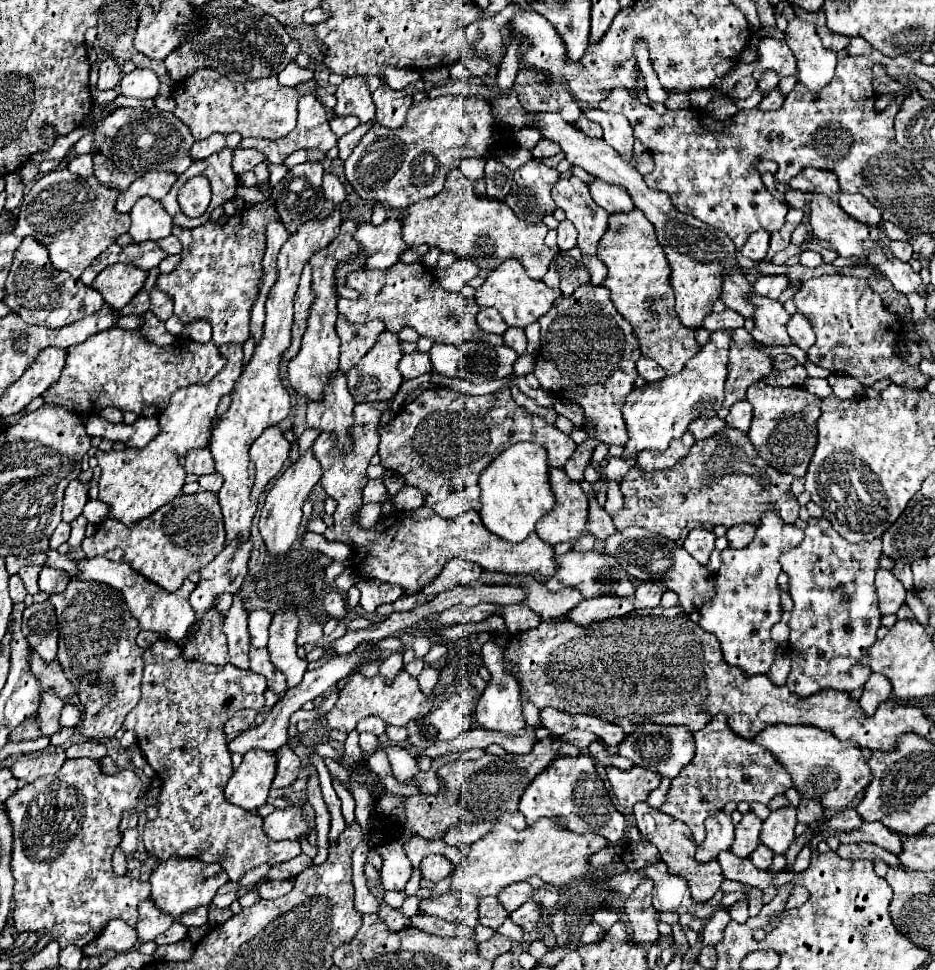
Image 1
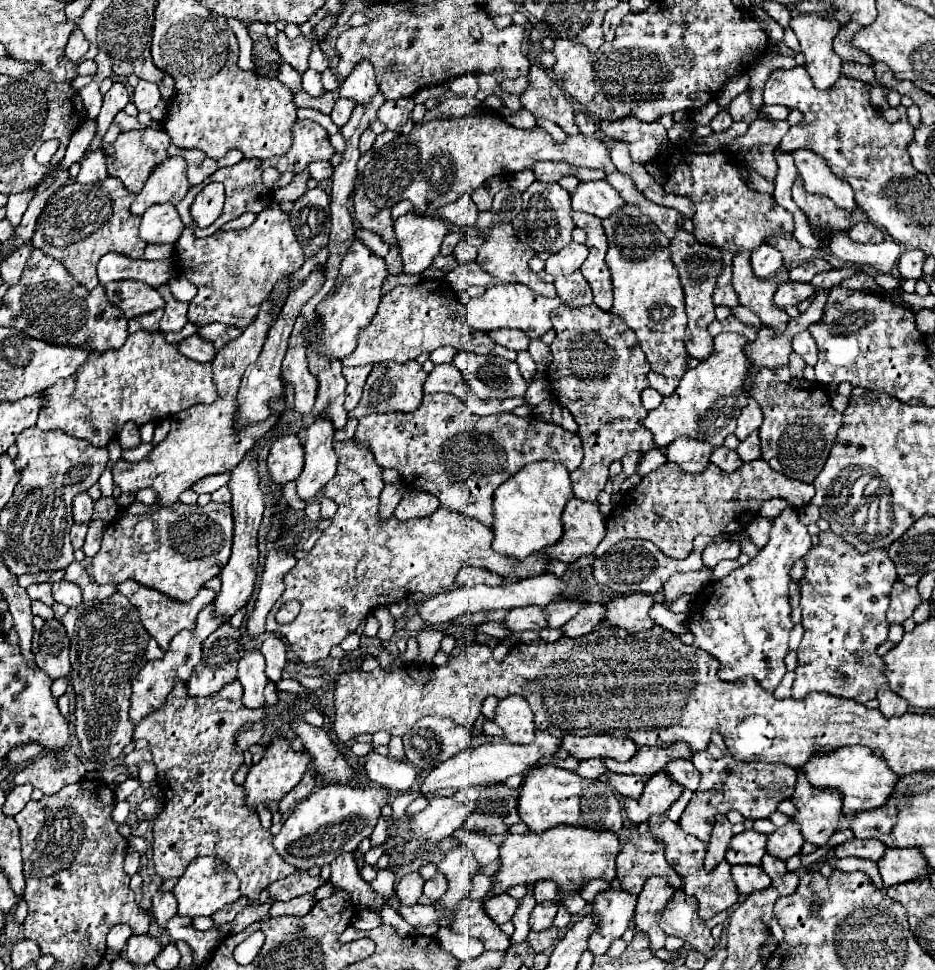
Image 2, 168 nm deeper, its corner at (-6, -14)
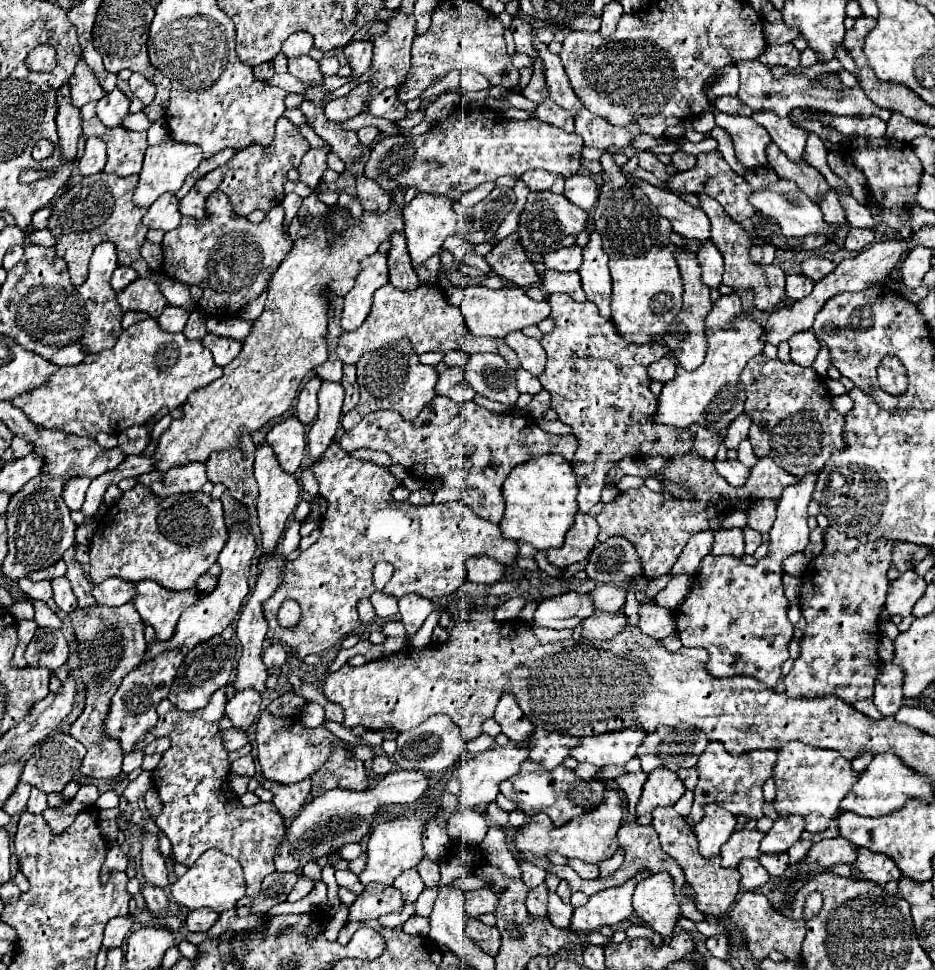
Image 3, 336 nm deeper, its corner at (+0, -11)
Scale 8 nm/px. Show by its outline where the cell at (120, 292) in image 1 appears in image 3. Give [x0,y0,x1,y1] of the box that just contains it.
[117,279,167,319]

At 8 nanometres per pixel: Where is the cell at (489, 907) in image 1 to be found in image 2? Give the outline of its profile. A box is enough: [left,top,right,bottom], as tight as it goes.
[451,900,509,950]

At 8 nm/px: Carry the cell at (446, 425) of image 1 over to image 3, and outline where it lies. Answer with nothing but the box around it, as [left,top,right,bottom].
[339,395,577,523]

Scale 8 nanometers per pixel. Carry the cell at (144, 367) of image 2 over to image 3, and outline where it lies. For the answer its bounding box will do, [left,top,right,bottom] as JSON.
[13,319,223,439]

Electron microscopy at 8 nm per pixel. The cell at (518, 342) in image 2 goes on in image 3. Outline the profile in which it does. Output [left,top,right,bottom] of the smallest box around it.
[505,331,545,377]

